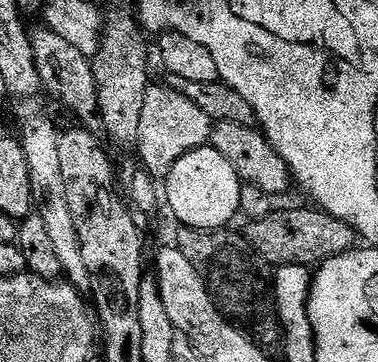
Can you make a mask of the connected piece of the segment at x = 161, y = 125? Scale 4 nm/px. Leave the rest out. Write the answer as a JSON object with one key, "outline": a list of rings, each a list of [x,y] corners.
{"outline":[[[149,85],[146,101],[142,104],[142,121],[138,128],[138,144],[135,153],[140,154],[139,165],[148,171],[151,178],[167,179],[174,164],[186,152],[209,145],[212,141],[213,120],[194,104],[185,94],[175,90],[171,85]]]}

